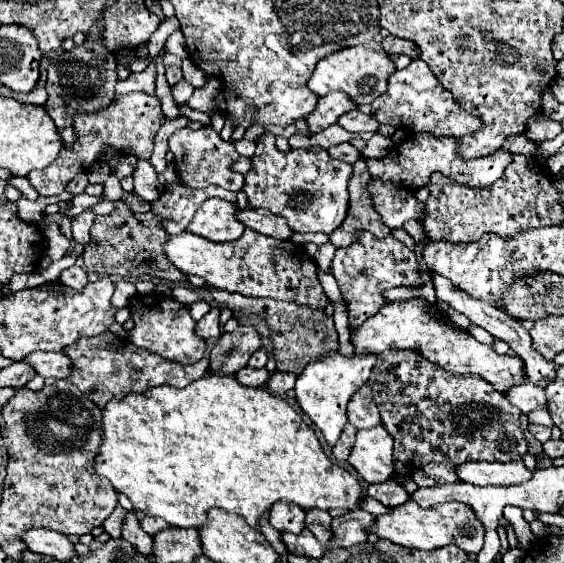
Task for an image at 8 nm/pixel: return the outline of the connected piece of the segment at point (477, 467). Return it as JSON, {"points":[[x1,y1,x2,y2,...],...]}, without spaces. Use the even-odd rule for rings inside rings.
{"points":[[521,460,511,462,465,462,455,468,457,478,461,482,477,484,477,486,511,486,521,484,531,478,533,472,525,468]]}

